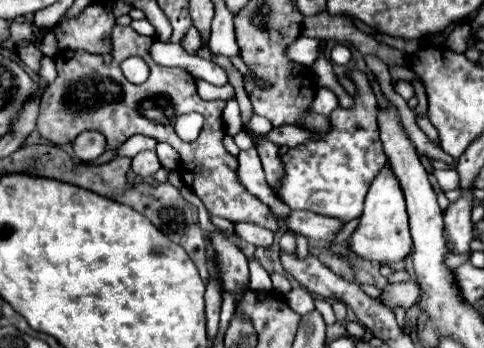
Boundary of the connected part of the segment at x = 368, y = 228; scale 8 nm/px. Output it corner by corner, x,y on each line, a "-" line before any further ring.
387,162
381,172
377,174
377,180
373,180
367,200
365,200
365,210
361,214
361,222
357,230
351,236
351,248
361,254
367,260
377,260
377,262
403,262
407,256
413,254
413,240
407,224
407,208
405,208
405,196
401,190
401,184
397,176
391,170
391,164

